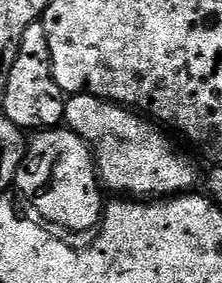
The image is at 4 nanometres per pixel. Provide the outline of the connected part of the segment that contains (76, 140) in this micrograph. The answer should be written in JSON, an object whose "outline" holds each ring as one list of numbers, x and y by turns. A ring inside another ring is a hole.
{"outline":[[59,126,35,131,26,150,24,172,25,175,38,176,34,180,38,187,34,192,34,208,43,221,59,224,70,232,93,233,101,225,104,199,98,166,94,163,90,145,73,130]]}

